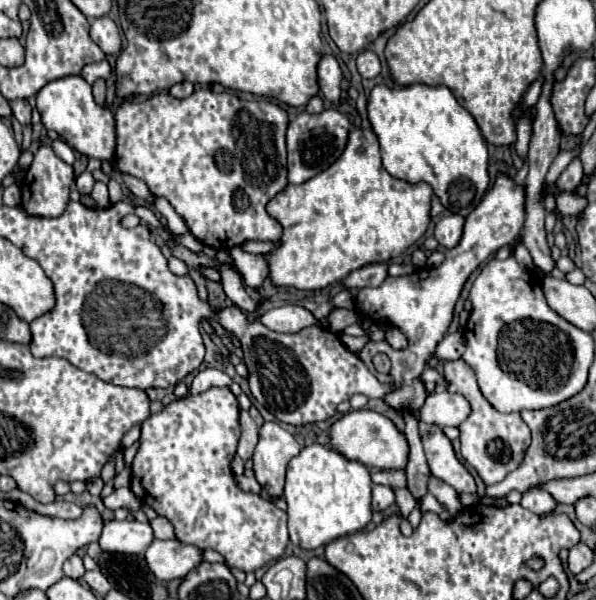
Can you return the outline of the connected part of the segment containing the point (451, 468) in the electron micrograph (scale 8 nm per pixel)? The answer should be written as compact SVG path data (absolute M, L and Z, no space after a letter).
M419 419L419 435L423 441L423 449L425 449L425 457L427 457L431 475L435 475L441 481L449 483L451 487L455 487L455 491L459 495L477 493L473 475L457 459L453 445L447 439L447 435L443 433L443 429L437 425L421 423L421 419Z

